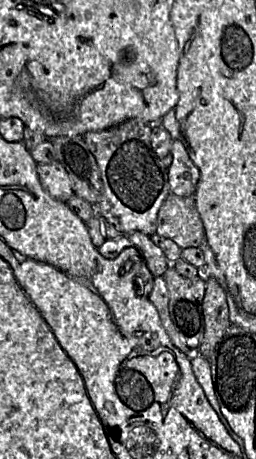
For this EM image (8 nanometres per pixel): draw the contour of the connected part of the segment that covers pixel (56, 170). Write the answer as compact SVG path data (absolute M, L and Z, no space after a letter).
M59 162L37 164L37 175L42 187L54 199L66 203L74 194L68 173Z

